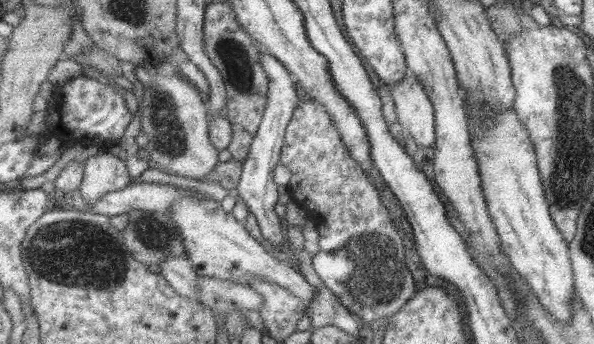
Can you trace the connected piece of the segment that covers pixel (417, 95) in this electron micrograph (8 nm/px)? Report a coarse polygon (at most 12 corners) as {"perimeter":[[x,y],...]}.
{"perimeter":[[414,76],[390,86],[414,146],[434,147],[435,109]]}

